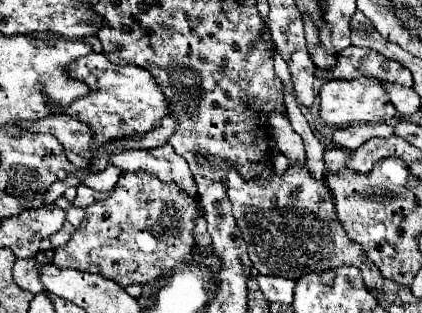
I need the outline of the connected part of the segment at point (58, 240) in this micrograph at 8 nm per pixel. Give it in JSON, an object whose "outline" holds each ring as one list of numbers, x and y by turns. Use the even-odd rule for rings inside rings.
{"outline":[[65,221,63,223,63,227,57,231,57,233,53,233,51,235,51,245,53,247,59,247,59,245,65,245,67,241,69,241,69,237,71,237,71,233,75,231,75,227,69,223,69,221]]}

